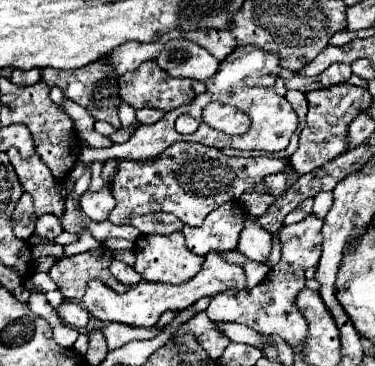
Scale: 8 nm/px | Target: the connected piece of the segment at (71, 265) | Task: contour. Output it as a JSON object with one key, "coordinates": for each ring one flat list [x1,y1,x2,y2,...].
{"coordinates":[[99,246,95,250,57,260,50,269,49,276,67,300,81,300,89,280,105,282,105,286,123,294,129,288,119,284,111,276,109,272,111,262,113,262,113,252,107,252,105,246]]}

